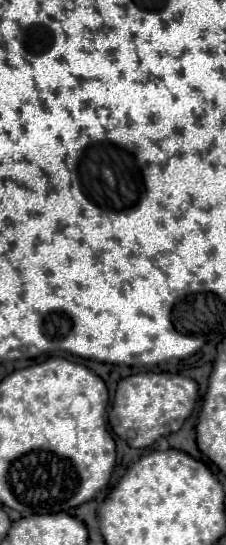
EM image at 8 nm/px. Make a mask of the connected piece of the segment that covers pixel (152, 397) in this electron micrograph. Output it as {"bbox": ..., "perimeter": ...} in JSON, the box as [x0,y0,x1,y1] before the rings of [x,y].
{"bbox":[108,373,198,447],"perimeter":[[[136,373],[116,387],[108,421],[118,437],[130,447],[150,447],[158,437],[178,431],[190,417],[198,399],[198,383],[174,373]]]}

